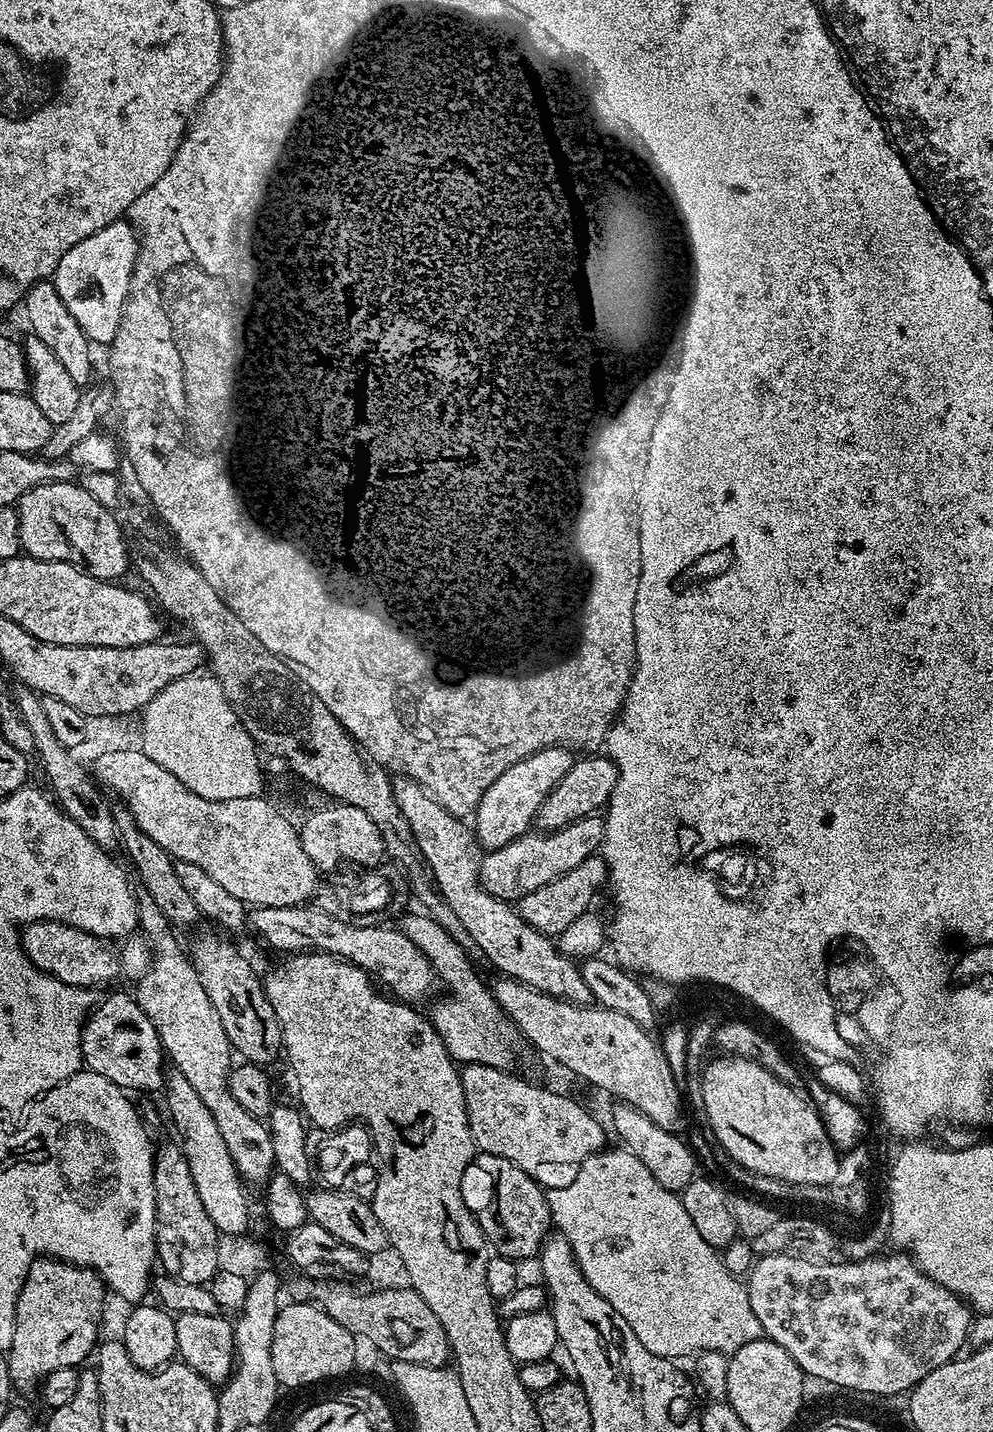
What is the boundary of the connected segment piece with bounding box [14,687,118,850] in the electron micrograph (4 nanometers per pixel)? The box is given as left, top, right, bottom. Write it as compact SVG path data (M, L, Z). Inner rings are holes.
M21 687L15 693L16 708L20 712L20 718L26 722L30 744L40 751L40 764L44 767L44 776L52 783L51 795L60 806L60 811L69 816L82 830L86 830L86 836L105 850L117 847L118 837L114 826L113 805L108 804L109 797L98 787L95 779L90 775L89 769L84 768L76 761L77 753L67 748L54 734L50 726L50 718L46 718L44 701L31 688Z

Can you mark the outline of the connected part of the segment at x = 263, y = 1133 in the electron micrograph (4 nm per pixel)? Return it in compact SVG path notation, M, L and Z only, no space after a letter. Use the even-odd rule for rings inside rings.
M136 892L136 910L139 931L144 931L145 937L152 936L148 969L134 984L138 1006L142 1006L146 1018L150 1018L171 1067L186 1077L206 1110L210 1110L241 1181L248 1186L267 1185L276 1167L272 1134L261 1117L242 1110L242 1106L234 1102L234 1094L230 1094L228 1074L234 1067L234 1049L226 1038L226 1030L222 1030L222 1018L218 1018L218 1010L210 1006L210 998L206 998L206 990L202 990L202 982L198 982L198 974L185 949L183 952L171 936L173 925L166 914L158 910L148 892Z

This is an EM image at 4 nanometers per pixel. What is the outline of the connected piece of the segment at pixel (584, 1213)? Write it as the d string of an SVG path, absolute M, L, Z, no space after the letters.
M620 1146L610 1148L595 1152L594 1155L581 1160L573 1171L577 1172L573 1174L569 1184L564 1184L561 1188L551 1189L549 1187L546 1192L548 1209L552 1215L555 1231L570 1242L570 1250L574 1254L576 1265L582 1270L586 1282L590 1282L590 1286L594 1286L594 1290L598 1294L602 1294L602 1298L606 1298L606 1302L610 1302L610 1306L614 1306L614 1310L618 1310L618 1314L622 1314L622 1318L626 1318L630 1330L634 1330L634 1334L638 1334L638 1342L642 1342L642 1346L646 1346L646 1350L650 1350L650 1354L669 1358L688 1355L691 1357L693 1354L708 1351L731 1354L742 1346L746 1346L746 1342L761 1339L760 1323L758 1318L754 1318L754 1310L750 1307L747 1287L741 1281L739 1284L732 1277L732 1272L728 1269L731 1267L722 1259L721 1253L712 1248L710 1242L705 1242L702 1234L698 1234L697 1228L694 1227L694 1218L690 1218L690 1214L686 1214L683 1199L677 1193L666 1190L666 1186L662 1186L658 1182L658 1178L654 1178L654 1174L650 1174L650 1170L646 1170L646 1166L642 1166L642 1162L633 1152Z

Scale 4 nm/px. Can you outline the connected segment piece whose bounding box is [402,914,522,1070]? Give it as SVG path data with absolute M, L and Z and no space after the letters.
M426 914L408 916L402 923L402 931L422 954L432 963L432 970L448 987L448 996L444 996L430 1011L430 1019L434 1030L442 1038L452 1059L461 1065L485 1064L505 1070L513 1066L512 1059L522 1045L520 1029L512 1019L500 1008L500 1003L492 997L491 987L480 981L478 973L472 969L463 947L456 943L455 938L446 934L438 922L434 922Z

